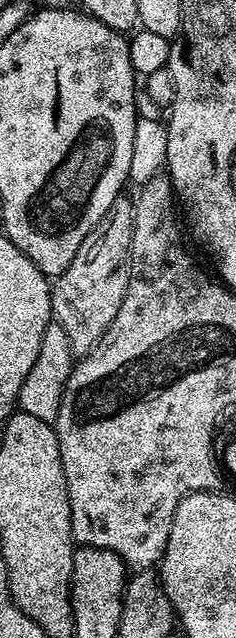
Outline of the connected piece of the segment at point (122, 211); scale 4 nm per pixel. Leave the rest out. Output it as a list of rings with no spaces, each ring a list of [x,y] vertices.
[[[121,194],[110,210],[106,210],[100,224],[86,234],[82,246],[78,246],[78,254],[74,254],[74,262],[70,262],[62,275],[51,281],[52,315],[55,323],[66,330],[73,357],[79,358],[94,350],[94,346],[106,334],[110,322],[114,322],[118,306],[122,306],[132,258],[135,209],[135,203],[127,200],[127,195]]]

